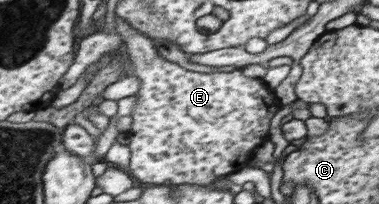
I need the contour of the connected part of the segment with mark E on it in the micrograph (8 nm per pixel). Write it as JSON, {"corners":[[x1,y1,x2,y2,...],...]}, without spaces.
{"corners":[[114,16,114,29,119,33,122,51,133,62,132,76,137,76,139,89,135,91,135,105,131,111,131,124,125,133,129,144,129,176,154,185,212,184,215,177,237,172,247,166,253,150,267,136,267,126,277,110,277,98,261,84,261,79,247,78,240,68,231,72,199,73,186,70,177,63,157,55,153,41,137,32,122,18]]}

